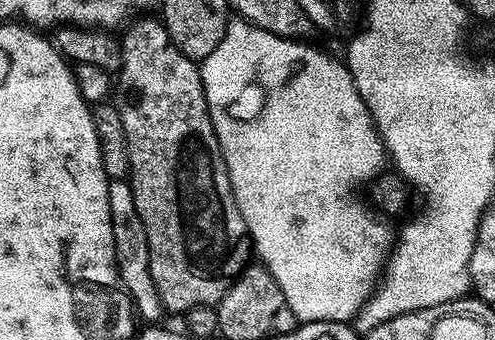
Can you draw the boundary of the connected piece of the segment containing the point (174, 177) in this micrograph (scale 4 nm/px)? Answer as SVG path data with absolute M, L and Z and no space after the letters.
M139 17L122 32L121 46L123 60L113 83L113 102L117 113L121 115L121 125L125 129L125 141L129 153L129 182L133 189L133 202L137 204L137 214L141 217L141 225L145 225L145 237L149 241L149 269L153 273L153 285L159 294L159 301L164 312L179 311L186 313L194 307L215 307L225 297L225 293L232 287L244 267L248 266L249 259L243 255L235 255L235 250L248 238L247 226L235 204L231 192L231 182L227 166L221 153L221 145L217 141L217 133L213 129L213 121L209 113L209 105L203 88L203 76L196 60L185 57L177 45L169 37L165 25L158 18Z

